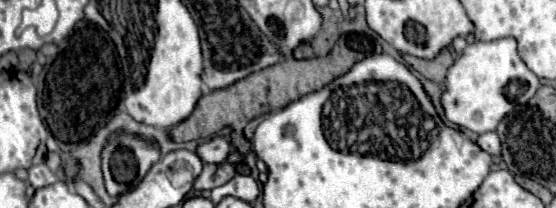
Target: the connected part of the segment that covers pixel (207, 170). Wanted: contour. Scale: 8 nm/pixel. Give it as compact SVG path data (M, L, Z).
M204 164L202 168L202 174L196 178L194 182L194 190L196 192L204 192L206 186L214 186L214 176L216 176L216 170L218 170L220 164Z

